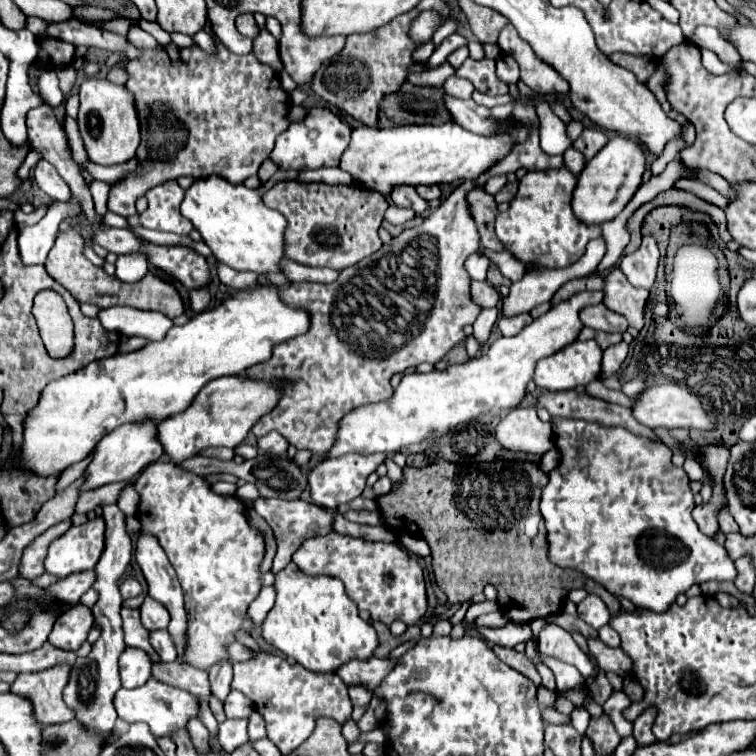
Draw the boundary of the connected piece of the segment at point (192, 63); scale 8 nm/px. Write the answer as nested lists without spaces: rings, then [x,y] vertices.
[[[219,40],[217,44],[219,44],[217,56],[207,56],[197,46],[193,50],[187,50],[187,48],[177,48],[175,44],[171,44],[155,52],[145,50],[139,60],[127,62],[127,70],[131,74],[127,80],[127,86],[135,94],[139,118],[145,130],[149,130],[149,118],[155,116],[157,112],[163,112],[163,108],[167,106],[169,118],[181,124],[181,128],[187,132],[187,140],[181,146],[181,150],[175,150],[175,152],[173,150],[149,150],[147,140],[141,140],[137,148],[137,156],[139,156],[137,170],[129,174],[127,180],[111,186],[111,194],[107,202],[111,212],[119,216],[137,216],[135,212],[137,196],[143,196],[145,190],[149,190],[151,186],[157,186],[159,182],[179,178],[179,176],[219,174],[221,178],[239,184],[245,178],[257,174],[259,164],[265,158],[269,158],[275,138],[289,126],[289,120],[287,120],[289,96],[281,88],[277,72],[273,72],[269,66],[259,64],[253,54],[237,56],[237,54],[231,54],[225,46],[221,46]]]

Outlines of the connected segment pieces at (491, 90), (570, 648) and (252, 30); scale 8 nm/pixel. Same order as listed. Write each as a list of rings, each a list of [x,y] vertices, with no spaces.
[[[467,58],[457,70],[455,70],[457,76],[463,76],[467,80],[473,82],[473,86],[483,92],[483,94],[507,94],[509,92],[509,86],[497,78],[497,72],[495,72],[495,60],[491,58],[483,58],[483,60],[473,60],[473,58]]]
[[[545,624],[539,632],[539,650],[543,654],[551,654],[567,664],[573,664],[585,678],[595,674],[593,664],[585,656],[585,652],[577,646],[573,636],[559,628],[557,624]]]
[[[241,14],[241,16],[237,18],[237,30],[239,30],[243,36],[247,36],[247,38],[255,38],[257,32],[259,32],[259,26],[257,26],[253,14]]]

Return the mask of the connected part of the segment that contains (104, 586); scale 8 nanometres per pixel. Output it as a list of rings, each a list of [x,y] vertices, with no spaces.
[[[111,504],[103,508],[103,520],[105,520],[105,550],[93,568],[95,572],[93,590],[99,592],[99,600],[93,606],[93,616],[95,616],[95,626],[101,630],[101,636],[93,644],[89,656],[77,658],[75,666],[71,668],[69,682],[63,688],[63,700],[75,712],[75,720],[81,722],[81,726],[93,736],[109,734],[115,728],[115,720],[117,720],[113,708],[113,694],[121,688],[119,656],[125,650],[121,616],[119,616],[123,602],[119,592],[119,580],[131,562],[131,538],[125,532],[125,514],[117,508],[117,504]]]

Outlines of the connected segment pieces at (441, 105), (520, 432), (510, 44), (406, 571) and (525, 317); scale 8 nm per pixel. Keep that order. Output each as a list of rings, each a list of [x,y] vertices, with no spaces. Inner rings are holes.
[[[405,82],[399,92],[387,96],[379,110],[381,128],[405,124],[443,124],[453,116],[445,106],[447,92],[433,86],[415,86]]]
[[[533,406],[511,410],[499,422],[495,432],[503,448],[521,450],[527,460],[539,460],[551,446],[555,446],[551,422],[541,422]]]
[[[507,24],[505,30],[501,30],[499,48],[517,60],[521,68],[521,80],[531,90],[539,94],[567,94],[569,90],[567,82],[563,82],[563,78],[559,78],[559,74],[555,74],[551,66],[547,66],[545,62],[539,62],[531,46],[515,34],[515,28],[511,24]]]
[[[331,532],[303,542],[293,554],[293,562],[305,574],[329,574],[343,580],[347,594],[357,602],[359,610],[367,610],[371,614],[371,620],[379,620],[387,626],[401,620],[407,626],[413,626],[427,614],[429,606],[423,568],[399,544],[367,542]]]
[[[522,313],[513,318],[501,318],[499,330],[503,336],[513,336],[519,333],[525,326],[531,324],[534,319],[530,313]]]

